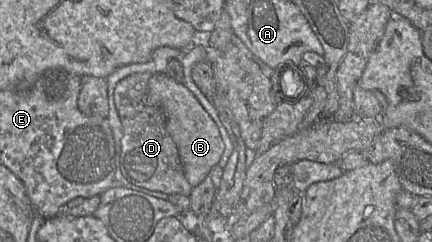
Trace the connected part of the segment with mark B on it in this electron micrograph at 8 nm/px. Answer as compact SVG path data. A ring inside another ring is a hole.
M156 73L149 79L146 104L159 108L164 114L166 129L177 146L185 178L192 187L199 185L219 163L224 150L217 125L191 91L165 73Z

